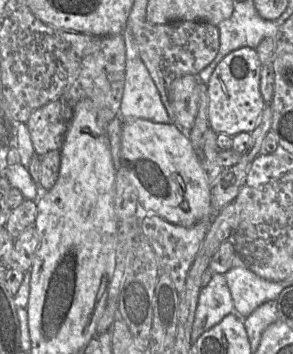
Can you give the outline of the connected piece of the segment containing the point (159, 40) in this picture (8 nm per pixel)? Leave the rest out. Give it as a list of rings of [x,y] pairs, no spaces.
[[[181,20],[166,24],[151,24],[144,21],[137,30],[136,43],[140,57],[160,93],[170,122],[175,122],[171,84],[184,75],[198,76],[215,59],[220,47],[219,28],[203,20]]]

